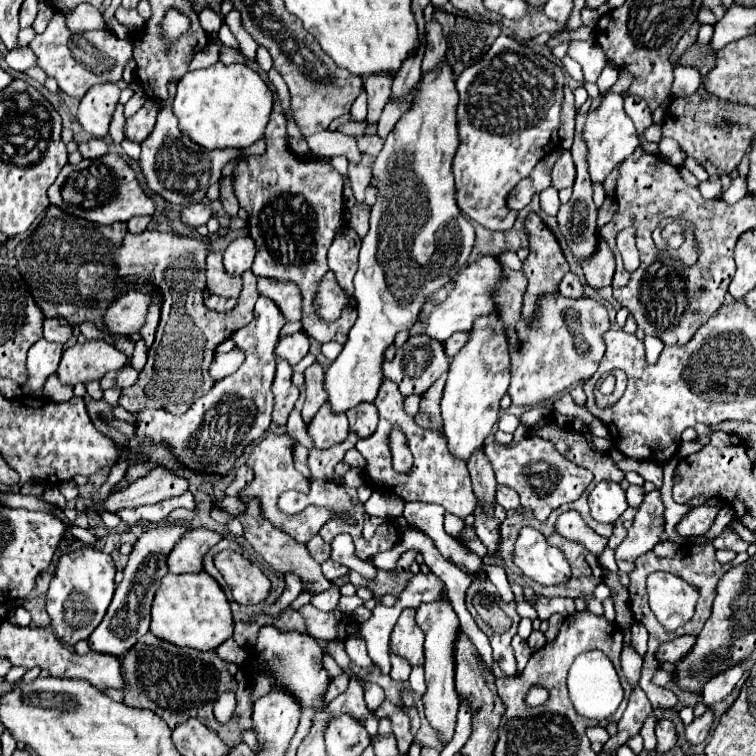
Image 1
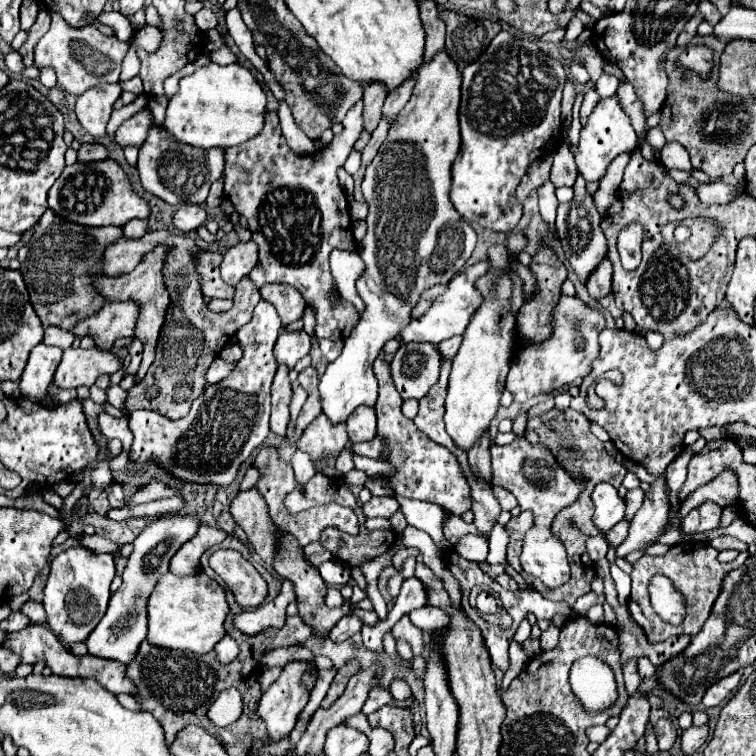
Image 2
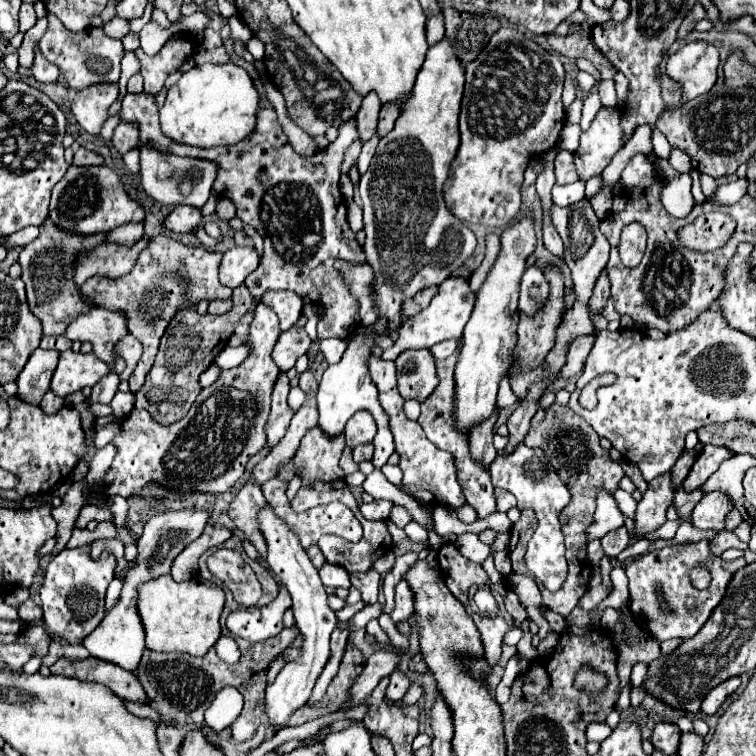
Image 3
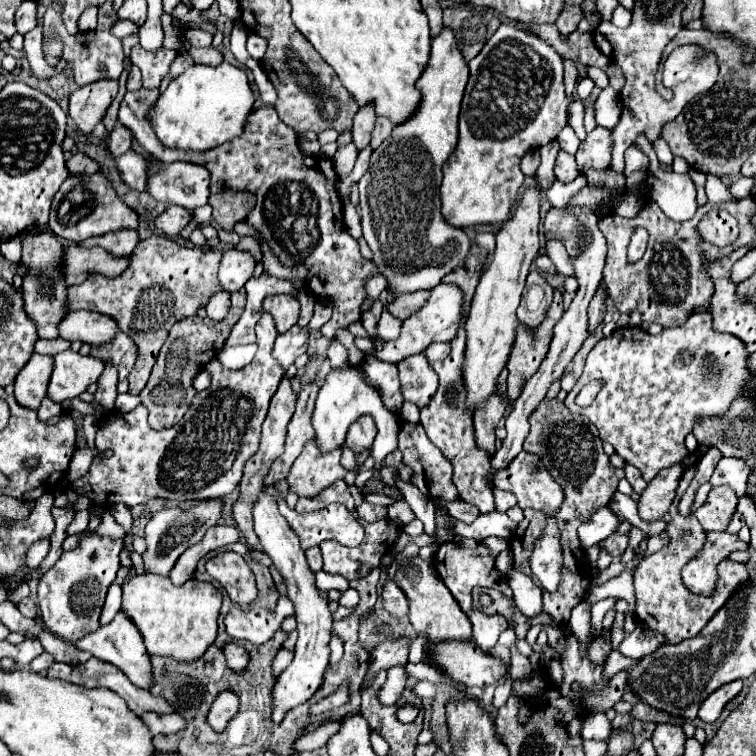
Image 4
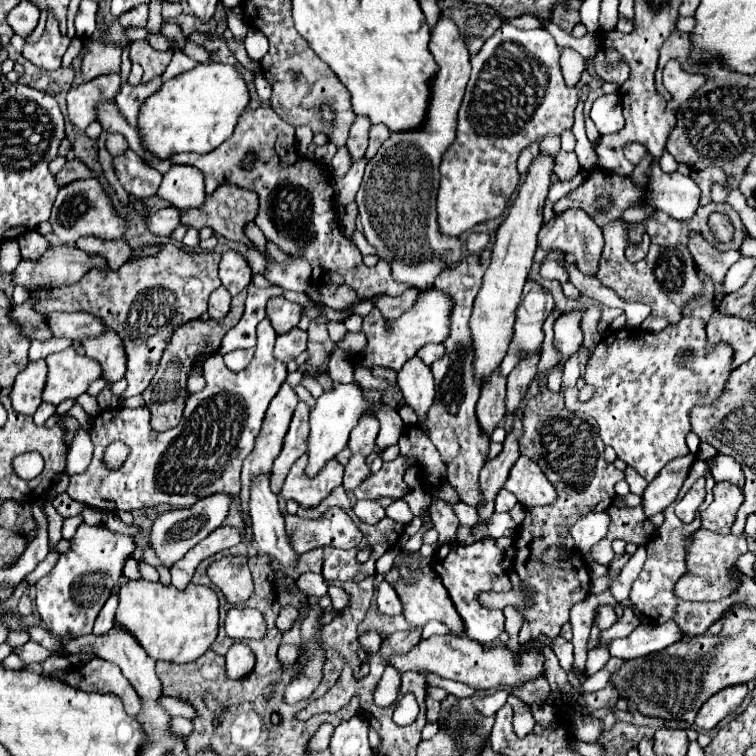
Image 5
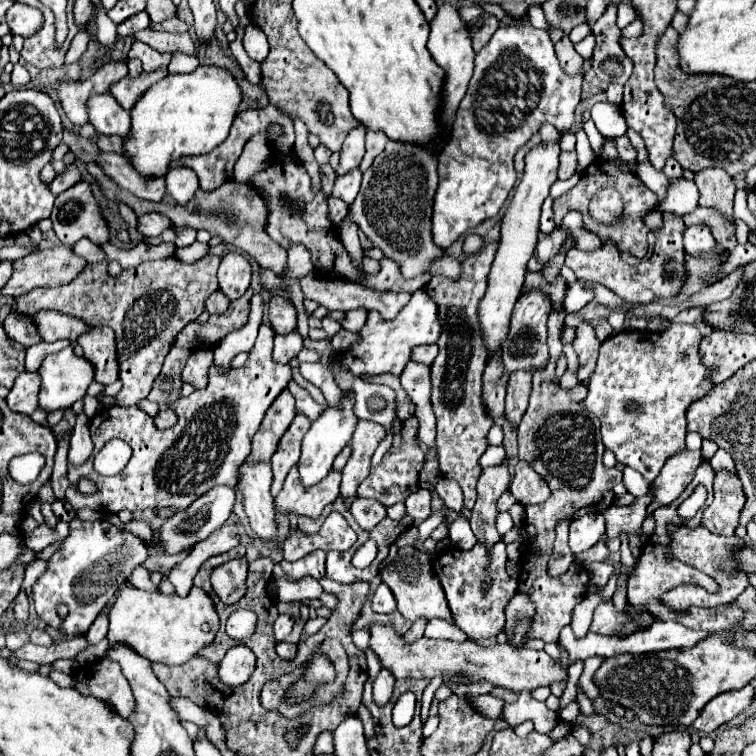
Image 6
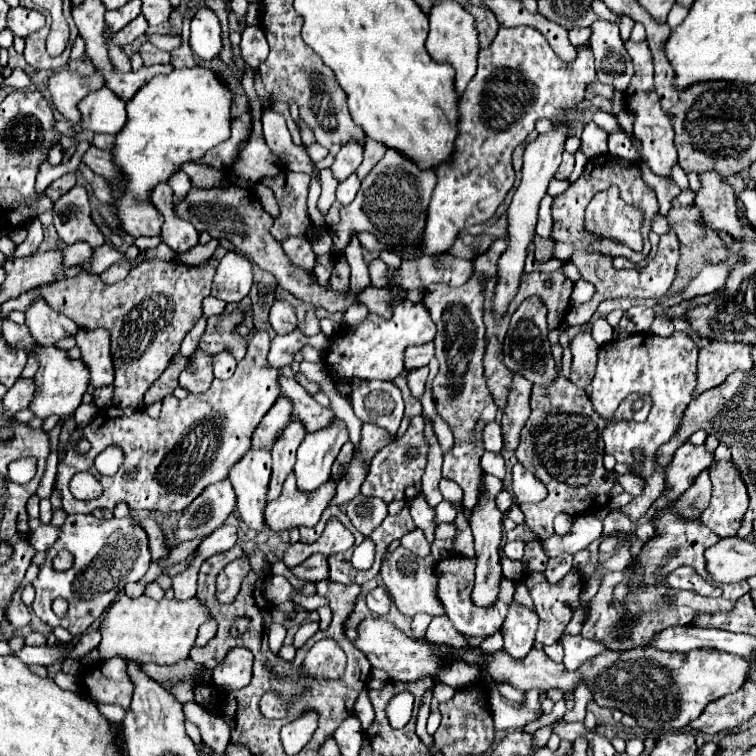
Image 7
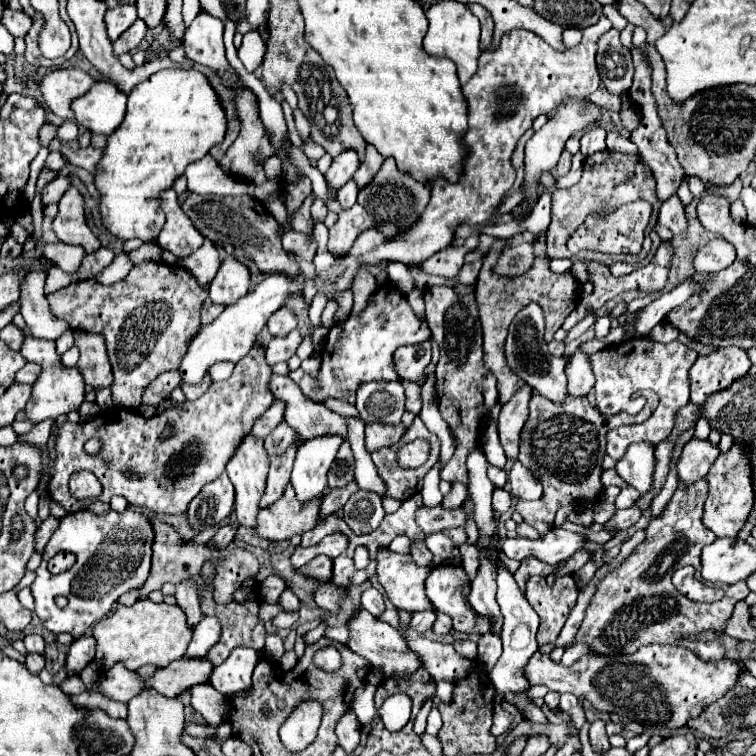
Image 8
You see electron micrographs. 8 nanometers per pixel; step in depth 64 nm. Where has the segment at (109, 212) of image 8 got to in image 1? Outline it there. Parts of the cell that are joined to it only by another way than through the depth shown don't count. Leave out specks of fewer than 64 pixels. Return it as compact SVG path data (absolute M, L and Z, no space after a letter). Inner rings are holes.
M216 62L210 68L182 76L172 112L178 118L180 132L194 144L202 144L202 148L248 148L262 138L272 112L272 100L270 88L246 64L224 66ZM190 204L182 210L180 214L180 220L182 224L186 226L192 226L192 228L198 228L202 224L206 224L210 220L212 212L210 212L210 206L208 204Z

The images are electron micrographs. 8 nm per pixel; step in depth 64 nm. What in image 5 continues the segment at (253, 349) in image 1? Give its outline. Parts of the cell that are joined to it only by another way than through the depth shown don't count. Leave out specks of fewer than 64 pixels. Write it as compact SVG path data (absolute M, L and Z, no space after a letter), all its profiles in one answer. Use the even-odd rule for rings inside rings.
M264 318L258 324L254 358L240 372L232 372L224 366L220 354L212 354L204 362L204 390L186 400L182 420L172 430L156 434L150 428L146 406L102 410L90 426L94 458L86 472L70 476L70 486L66 490L68 496L104 512L132 512L136 508L150 508L158 504L170 504L174 508L192 506L214 492L238 494L242 462L254 448L254 438L260 432L270 400L288 376L286 366L272 356L274 338L276 332L270 320ZM114 440L126 442L132 452L122 468L106 470L102 466L102 450Z

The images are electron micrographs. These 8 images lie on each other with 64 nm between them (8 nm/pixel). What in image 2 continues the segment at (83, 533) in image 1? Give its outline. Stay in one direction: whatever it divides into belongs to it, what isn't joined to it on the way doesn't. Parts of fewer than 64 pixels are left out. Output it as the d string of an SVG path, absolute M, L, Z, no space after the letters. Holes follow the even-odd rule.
M83 534L80 543L92 550L95 554L101 553L118 553L118 544L106 539L98 534L87 535Z

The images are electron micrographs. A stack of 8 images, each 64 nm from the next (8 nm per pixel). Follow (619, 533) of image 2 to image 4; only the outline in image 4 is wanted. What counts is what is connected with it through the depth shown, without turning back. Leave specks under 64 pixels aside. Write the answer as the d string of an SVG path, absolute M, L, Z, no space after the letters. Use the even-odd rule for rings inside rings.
M612 534L612 536L608 536L606 542L602 542L602 546L606 546L606 550L614 556L614 560L618 560L624 554L624 550L628 548L628 536Z

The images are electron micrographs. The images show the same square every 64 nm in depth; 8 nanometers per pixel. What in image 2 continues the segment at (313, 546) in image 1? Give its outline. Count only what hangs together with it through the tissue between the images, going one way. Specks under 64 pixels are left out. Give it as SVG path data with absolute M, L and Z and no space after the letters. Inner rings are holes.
M312 542L312 544L304 546L304 554L308 556L308 560L310 560L314 566L320 566L322 562L326 562L326 560L332 558L332 556L324 550L324 546L322 546L320 542Z

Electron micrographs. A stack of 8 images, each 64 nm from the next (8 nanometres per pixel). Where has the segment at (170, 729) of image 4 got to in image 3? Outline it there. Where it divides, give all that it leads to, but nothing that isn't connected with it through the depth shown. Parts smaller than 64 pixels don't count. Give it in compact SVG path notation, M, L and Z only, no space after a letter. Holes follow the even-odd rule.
M125 700L123 702L126 705L128 711L138 717L150 718L155 722L156 725L158 725L162 721L159 713L153 708L151 708L149 705L128 702Z

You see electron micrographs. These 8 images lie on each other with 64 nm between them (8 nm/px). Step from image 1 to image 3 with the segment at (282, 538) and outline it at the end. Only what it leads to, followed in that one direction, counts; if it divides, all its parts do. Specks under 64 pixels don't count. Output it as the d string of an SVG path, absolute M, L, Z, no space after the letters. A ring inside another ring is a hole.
M248 480L240 488L240 492L236 494L236 498L228 510L228 516L234 520L236 528L240 528L244 532L246 540L256 546L260 556L266 556L266 542L258 530L256 514L264 504L266 504L266 500L260 490L260 484L252 484L252 480Z

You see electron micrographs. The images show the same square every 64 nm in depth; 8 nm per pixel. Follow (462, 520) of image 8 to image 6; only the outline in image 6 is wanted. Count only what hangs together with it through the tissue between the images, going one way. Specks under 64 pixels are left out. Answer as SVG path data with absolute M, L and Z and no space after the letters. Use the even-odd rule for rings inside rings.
M420 488L412 496L408 496L406 498L406 512L414 518L416 524L430 518L430 514L432 514L432 510L430 510L430 492Z

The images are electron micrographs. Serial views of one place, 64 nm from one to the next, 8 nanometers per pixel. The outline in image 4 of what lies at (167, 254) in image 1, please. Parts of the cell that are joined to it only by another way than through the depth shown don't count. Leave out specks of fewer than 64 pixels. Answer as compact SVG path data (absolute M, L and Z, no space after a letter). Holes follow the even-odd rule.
M72 244L64 250L64 260L62 260L64 280L68 286L84 282L92 272L104 274L108 278L120 276L120 272L124 272L126 266L128 266L126 258L114 258L108 252L104 252L104 248L100 246L82 248L78 244ZM242 288L231 294L231 307L222 322L214 322L210 318L186 318L172 326L168 340L164 342L160 356L154 364L152 376L146 384L146 388L140 392L142 404L150 410L148 424L156 430L164 430L168 426L174 426L190 408L192 396L196 390L192 388L194 376L224 348L224 340L228 338L232 326L238 322L242 310L246 304L246 290Z

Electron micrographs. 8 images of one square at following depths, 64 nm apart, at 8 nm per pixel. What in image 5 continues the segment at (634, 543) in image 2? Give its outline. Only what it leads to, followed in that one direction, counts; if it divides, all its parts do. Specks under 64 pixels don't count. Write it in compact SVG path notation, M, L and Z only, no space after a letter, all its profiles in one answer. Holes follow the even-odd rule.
M686 454L676 460L670 460L662 468L662 472L648 484L648 488L642 496L646 516L662 512L668 504L672 504L676 500L684 480L688 478L688 472L690 472L694 460L696 460L696 454Z

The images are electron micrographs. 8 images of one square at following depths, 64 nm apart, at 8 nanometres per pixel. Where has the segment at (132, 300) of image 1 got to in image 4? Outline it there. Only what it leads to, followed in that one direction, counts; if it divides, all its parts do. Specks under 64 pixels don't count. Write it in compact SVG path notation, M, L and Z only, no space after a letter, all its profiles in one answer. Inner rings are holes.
M90 310L68 312L64 320L58 324L58 334L62 338L90 342L90 344L104 344L116 332L118 332L118 326L110 316L90 312ZM106 366L106 370L102 372L100 380L98 380L98 390L94 394L96 402L104 408L104 410L114 410L114 402L116 402L116 384L118 384L118 378L116 378L116 370L114 366Z

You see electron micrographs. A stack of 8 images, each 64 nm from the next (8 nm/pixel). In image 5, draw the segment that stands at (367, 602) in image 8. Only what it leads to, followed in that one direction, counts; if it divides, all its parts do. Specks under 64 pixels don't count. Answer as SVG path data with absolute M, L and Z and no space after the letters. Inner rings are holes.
M384 580L380 582L378 592L376 592L376 604L378 604L378 610L384 612L384 614L400 614L402 612L400 598L392 590L392 586L388 582L384 582Z

